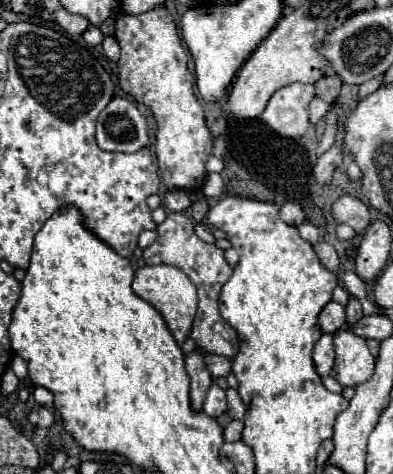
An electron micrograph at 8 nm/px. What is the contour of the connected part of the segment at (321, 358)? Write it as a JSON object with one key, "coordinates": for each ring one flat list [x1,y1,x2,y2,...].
{"coordinates":[[323,333,321,339,315,343,313,349,313,361,315,361,315,369,321,377,329,375,333,369,333,361,335,361,335,351,333,351,333,335,331,333]]}

